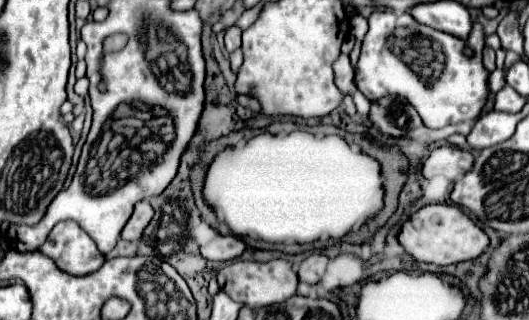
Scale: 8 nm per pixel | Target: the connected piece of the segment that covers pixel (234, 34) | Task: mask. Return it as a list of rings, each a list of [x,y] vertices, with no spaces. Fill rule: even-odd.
[[[230,27],[228,31],[226,31],[226,37],[224,37],[224,41],[226,41],[226,49],[228,49],[228,53],[232,53],[232,51],[236,51],[238,47],[240,47],[240,29],[238,27]]]

